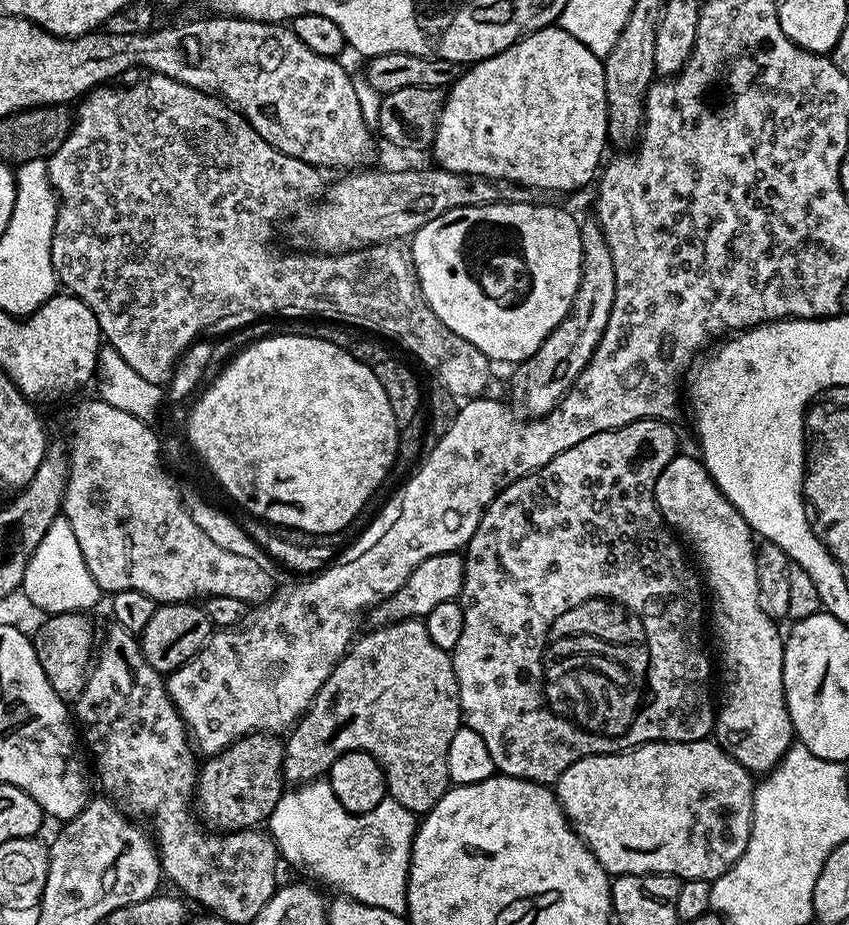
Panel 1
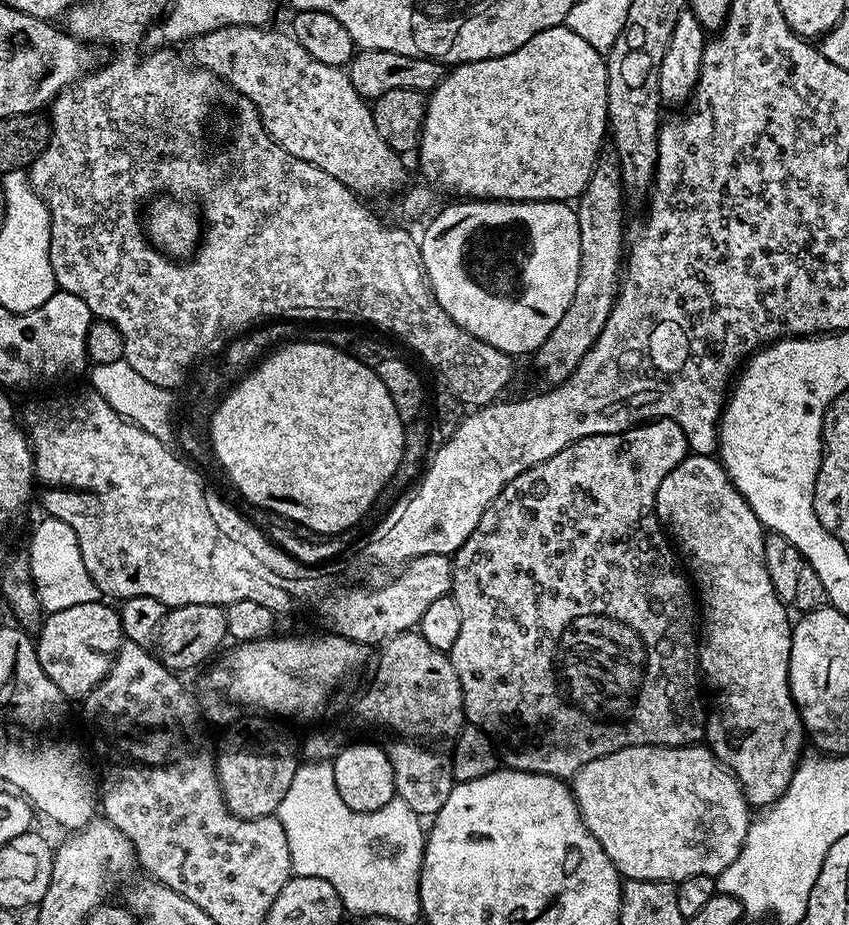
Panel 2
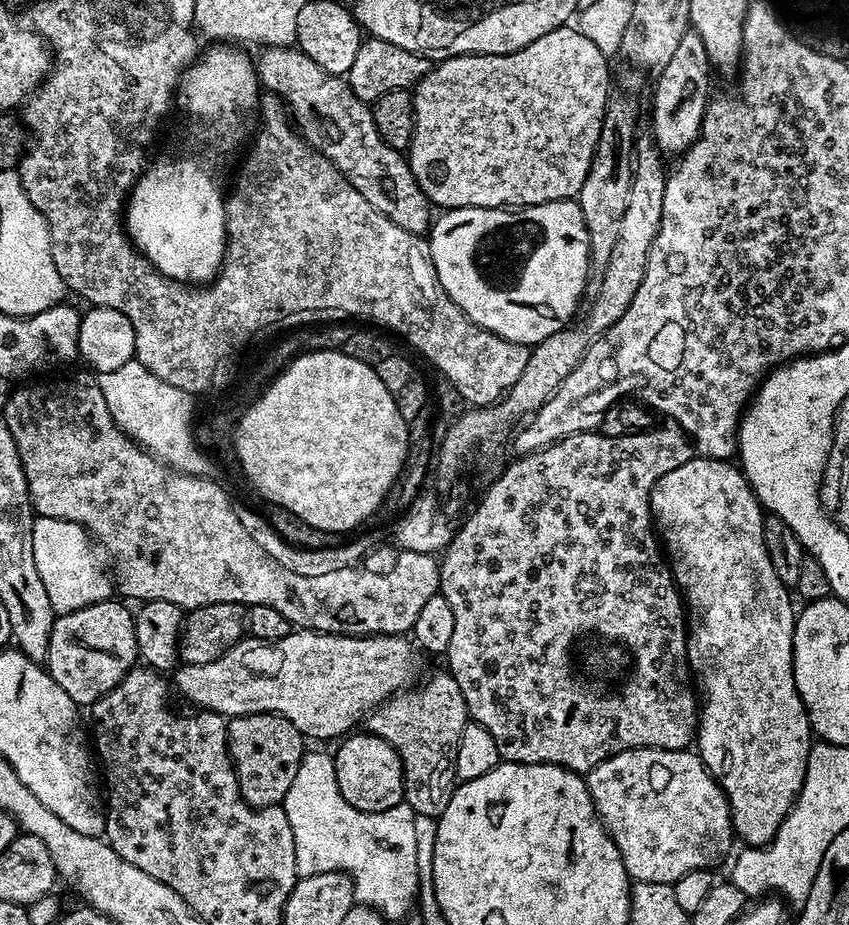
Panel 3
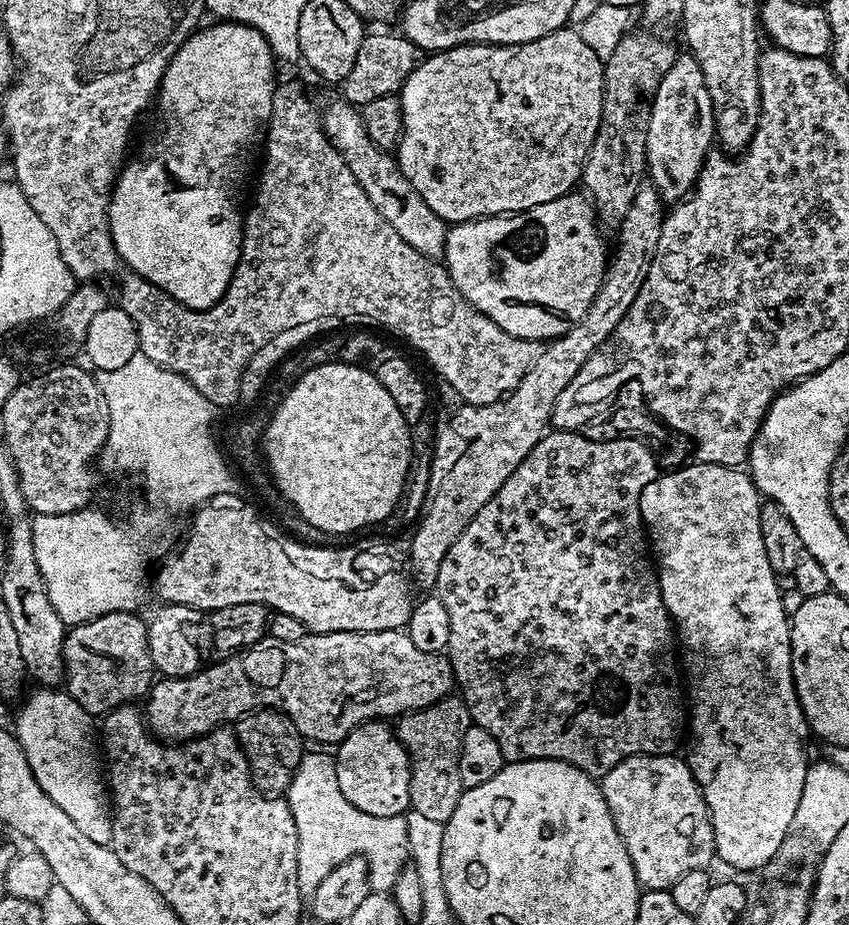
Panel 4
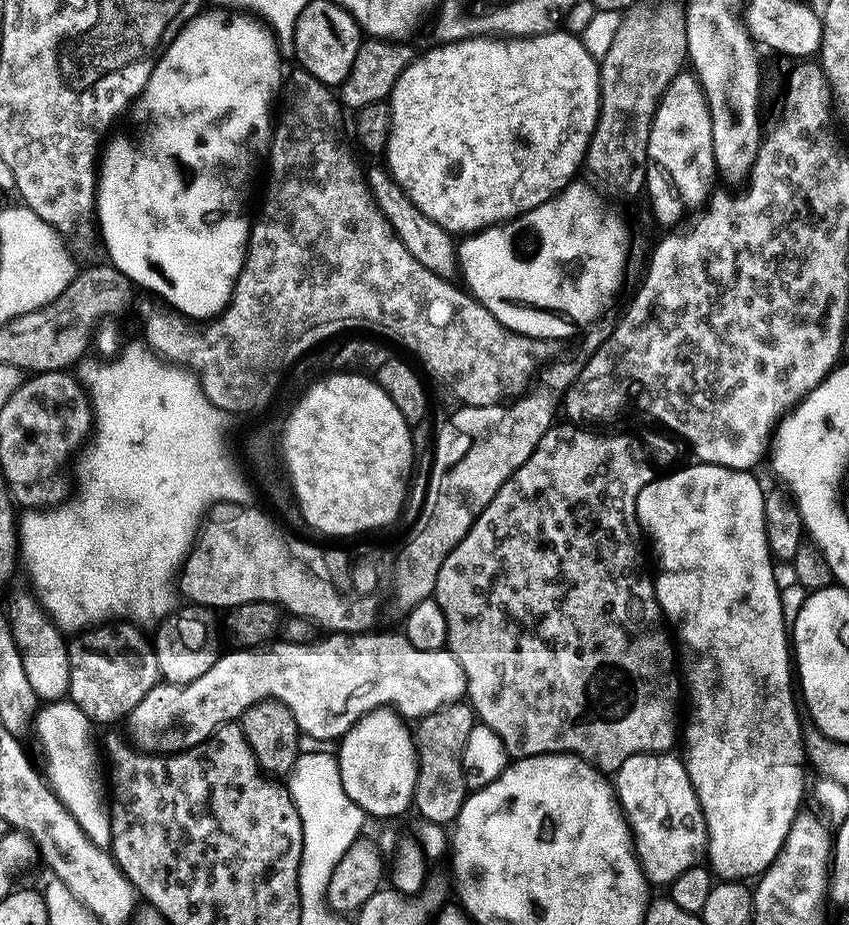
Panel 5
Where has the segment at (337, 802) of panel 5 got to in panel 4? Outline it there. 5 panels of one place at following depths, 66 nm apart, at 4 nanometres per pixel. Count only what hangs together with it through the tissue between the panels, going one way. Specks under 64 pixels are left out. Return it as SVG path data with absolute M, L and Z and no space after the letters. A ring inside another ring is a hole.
M312 750L305 751L298 770L292 776L286 799L294 814L294 826L298 826L298 868L308 868L308 872L324 872L324 868L334 870L334 866L346 862L346 858L360 855L368 862L368 872L372 875L372 887L375 891L388 892L395 889L396 879L400 877L400 872L410 858L410 829L407 819L404 816L371 816L355 808L338 786L335 759L328 758L323 764Z

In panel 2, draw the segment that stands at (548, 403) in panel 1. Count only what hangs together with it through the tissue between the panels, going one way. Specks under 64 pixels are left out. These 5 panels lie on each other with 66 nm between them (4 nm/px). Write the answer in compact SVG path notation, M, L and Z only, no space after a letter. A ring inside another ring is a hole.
M601 151L596 160L596 168L592 172L590 182L586 190L578 198L575 205L578 218L578 242L580 243L580 265L578 266L578 286L574 286L574 298L570 298L570 306L566 306L566 314L558 318L558 326L546 339L541 342L534 353L536 364L540 372L549 380L549 385L559 386L572 375L572 371L582 362L582 358L596 344L597 338L602 334L606 322L612 313L612 307L616 305L618 289L622 283L622 261L626 256L626 232L624 236L624 179L620 177L620 159L615 151Z

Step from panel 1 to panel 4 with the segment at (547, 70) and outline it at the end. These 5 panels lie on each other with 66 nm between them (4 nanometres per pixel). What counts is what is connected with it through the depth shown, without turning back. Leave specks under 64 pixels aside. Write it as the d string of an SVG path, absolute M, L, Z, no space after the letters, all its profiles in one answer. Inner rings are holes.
M565 26L559 32L551 32L525 44L457 44L454 48L425 55L400 87L398 95L401 129L394 149L394 159L410 186L414 186L414 190L422 198L422 202L426 202L426 206L434 210L434 214L438 214L438 218L442 218L449 226L483 220L486 216L525 212L542 202L554 202L554 198L569 195L575 189L572 187L581 183L584 163L596 137L602 114L603 93L604 60L583 41L579 31L571 27Z

